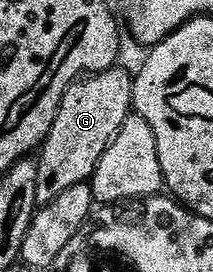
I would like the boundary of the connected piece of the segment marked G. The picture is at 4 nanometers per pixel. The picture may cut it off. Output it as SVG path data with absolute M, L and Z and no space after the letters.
M114 66L105 72L95 72L78 78L70 84L63 94L55 122L39 149L37 173L39 182L35 186L38 205L50 204L71 186L87 184L92 181L95 166L103 158L103 150L119 134L119 126L134 111L132 71Z

